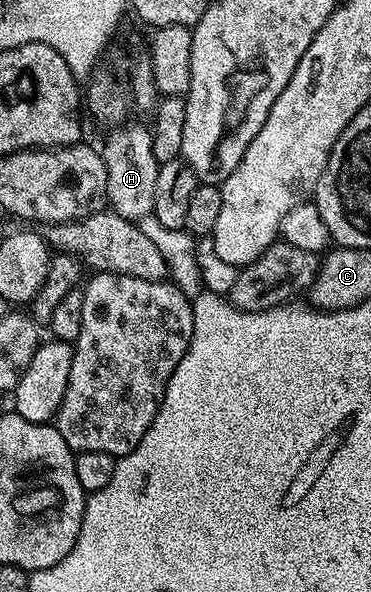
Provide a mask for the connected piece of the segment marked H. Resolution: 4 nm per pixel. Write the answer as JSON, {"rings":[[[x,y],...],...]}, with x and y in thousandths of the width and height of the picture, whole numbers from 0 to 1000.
{"rings":[[[358,208],[307,215],[272,247],[272,258],[288,280],[291,350],[334,372],[375,375],[410,363],[431,277],[415,260],[410,221],[394,211]]]}

